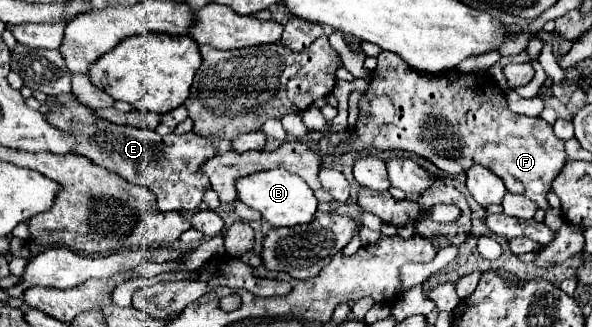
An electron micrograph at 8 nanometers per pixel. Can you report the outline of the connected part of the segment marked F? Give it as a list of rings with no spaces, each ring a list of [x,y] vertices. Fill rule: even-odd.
[[[382,51],[370,87],[362,95],[354,131],[346,143],[330,149],[330,153],[350,149],[356,153],[372,149],[412,151],[448,175],[464,173],[470,165],[480,163],[504,179],[510,193],[522,193],[538,203],[546,211],[544,223],[552,231],[558,231],[564,223],[562,215],[548,213],[552,209],[546,201],[550,183],[566,163],[564,141],[554,135],[552,125],[542,117],[512,113],[502,89],[494,85],[492,77],[460,73],[458,69],[450,69],[440,77],[420,75],[400,55]]]

